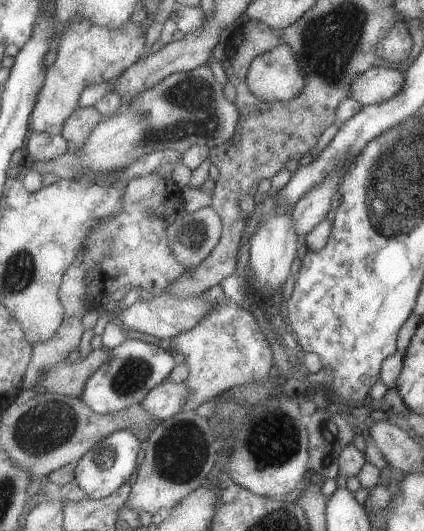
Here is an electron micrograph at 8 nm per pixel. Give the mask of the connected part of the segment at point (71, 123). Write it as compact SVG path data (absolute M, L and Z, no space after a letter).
M90 106L87 108L79 107L75 114L68 118L65 123L62 135L69 142L68 152L77 152L87 144L89 136L93 134L93 130L97 128L97 124L104 119L104 115L97 107Z

